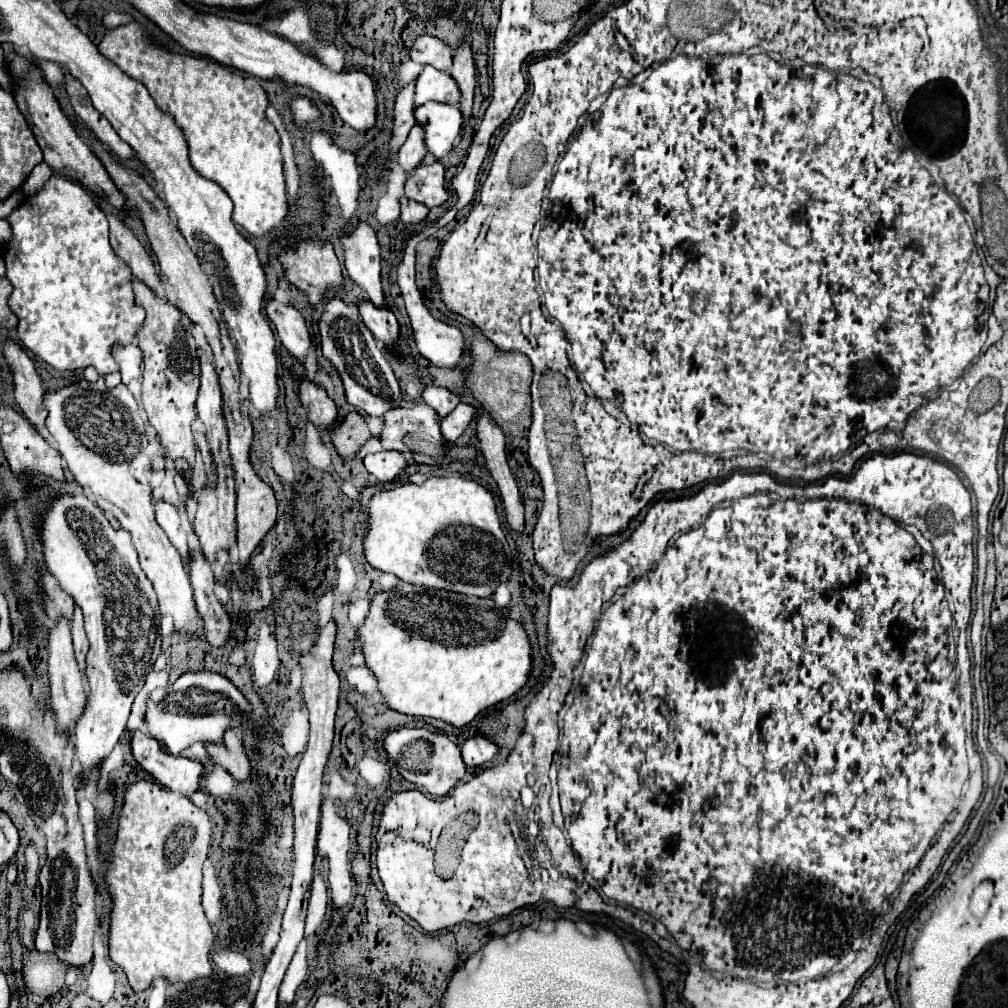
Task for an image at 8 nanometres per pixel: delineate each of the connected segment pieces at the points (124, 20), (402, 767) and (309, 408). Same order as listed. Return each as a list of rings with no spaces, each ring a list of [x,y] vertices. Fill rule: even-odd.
[[[106,12],[104,14],[104,26],[106,28],[116,28],[118,24],[128,24],[130,20],[132,20],[132,16],[120,14],[120,12]]]
[[[398,728],[384,738],[384,748],[396,762],[400,774],[408,782],[414,782],[422,792],[432,796],[446,796],[468,772],[466,764],[462,764],[460,746],[454,744],[448,736],[426,728]]]
[[[304,378],[300,384],[300,402],[308,414],[308,420],[316,428],[330,428],[336,422],[338,416],[336,404],[332,402],[324,388],[316,386],[308,378]]]

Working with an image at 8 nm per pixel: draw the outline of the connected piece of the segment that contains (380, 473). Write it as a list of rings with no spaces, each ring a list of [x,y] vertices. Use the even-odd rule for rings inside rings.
[[[390,450],[368,454],[364,458],[366,470],[380,482],[392,482],[394,478],[398,478],[404,472],[406,464],[408,460],[404,458],[402,452],[390,452]]]

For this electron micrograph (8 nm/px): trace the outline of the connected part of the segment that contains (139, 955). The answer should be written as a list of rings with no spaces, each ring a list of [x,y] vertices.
[[[140,780],[126,788],[106,884],[114,898],[110,914],[110,958],[126,972],[136,992],[146,990],[156,978],[190,984],[198,978],[212,978],[216,974],[210,962],[216,934],[202,908],[202,864],[208,854],[210,836],[210,816],[190,798],[150,780]]]

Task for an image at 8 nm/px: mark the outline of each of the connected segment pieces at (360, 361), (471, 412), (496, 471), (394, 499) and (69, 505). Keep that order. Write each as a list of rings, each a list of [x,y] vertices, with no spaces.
[[[334,298],[324,306],[324,316],[318,324],[322,352],[338,368],[346,388],[346,400],[352,406],[364,410],[368,416],[378,418],[384,418],[390,408],[398,408],[402,404],[402,390],[398,378],[394,376],[380,344],[366,328],[362,316],[358,314],[358,308],[354,304],[342,302],[340,298]]]
[[[464,402],[458,404],[446,418],[442,418],[440,428],[442,428],[446,442],[454,444],[454,440],[464,434],[464,430],[476,416],[478,416],[478,408],[474,408],[472,404],[464,404]]]
[[[488,412],[478,416],[478,438],[480,438],[480,452],[486,458],[486,466],[492,474],[492,478],[498,484],[498,492],[504,500],[506,508],[506,522],[510,530],[522,532],[524,526],[524,506],[518,492],[518,484],[514,478],[514,472],[508,466],[506,450],[504,450],[504,434],[494,424]]]
[[[428,478],[424,484],[402,484],[390,490],[380,490],[368,504],[370,530],[364,538],[366,560],[382,570],[392,572],[404,582],[424,588],[452,590],[468,596],[488,598],[502,582],[512,576],[510,556],[506,554],[508,538],[498,518],[496,502],[490,490],[466,478]]]
[[[62,494],[54,500],[52,506],[48,506],[46,514],[44,514],[44,524],[42,524],[42,542],[44,542],[44,558],[46,558],[46,566],[50,570],[50,574],[60,582],[60,586],[74,598],[74,602],[82,608],[84,612],[84,626],[86,626],[86,634],[88,634],[88,640],[90,640],[90,652],[86,656],[86,664],[88,664],[88,670],[86,670],[86,676],[88,676],[88,684],[90,684],[90,692],[88,692],[88,702],[86,702],[86,710],[82,714],[82,718],[78,720],[76,724],[76,730],[74,730],[74,736],[76,736],[76,762],[78,762],[78,770],[76,770],[76,776],[82,776],[86,770],[90,770],[92,766],[100,764],[114,748],[114,744],[118,742],[118,738],[122,736],[122,732],[126,730],[126,720],[128,720],[128,714],[130,714],[130,706],[134,702],[134,696],[140,692],[140,688],[144,686],[146,682],[146,676],[152,672],[154,668],[154,662],[160,654],[160,644],[162,640],[158,638],[158,632],[160,632],[160,612],[158,612],[158,600],[156,600],[156,594],[154,594],[154,588],[150,584],[150,580],[146,578],[146,574],[142,572],[140,564],[138,564],[138,554],[130,542],[130,534],[126,530],[114,530],[108,522],[108,518],[104,516],[104,512],[94,504],[90,502],[86,496],[70,496],[70,494]]]

